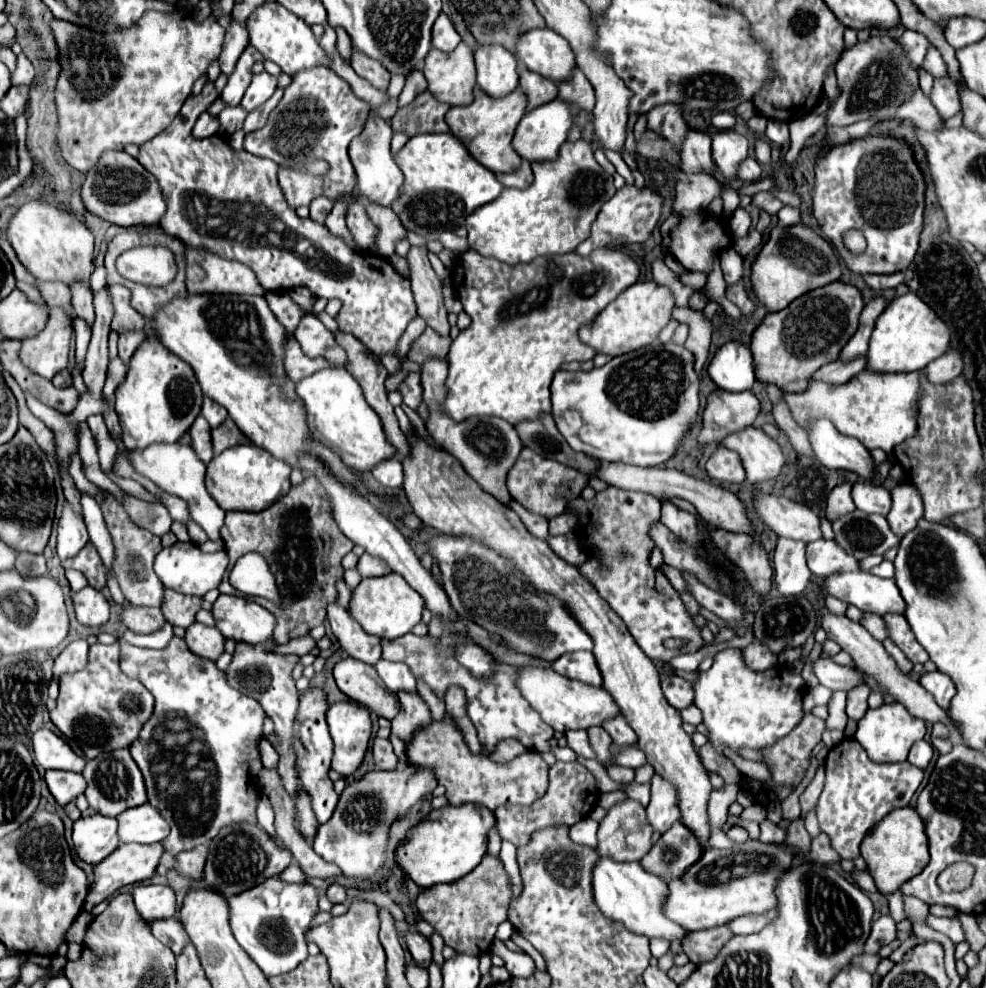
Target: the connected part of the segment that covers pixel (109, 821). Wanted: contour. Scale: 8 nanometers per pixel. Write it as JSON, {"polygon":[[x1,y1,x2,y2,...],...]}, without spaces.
{"polygon":[[100,813,80,817,78,821,74,821,72,841,78,857,86,863,96,865,120,847,118,821]]}

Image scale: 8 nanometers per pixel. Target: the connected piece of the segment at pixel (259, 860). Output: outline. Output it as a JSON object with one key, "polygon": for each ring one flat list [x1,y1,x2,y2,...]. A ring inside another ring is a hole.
{"polygon":[[248,823,224,827,218,837,212,839,208,849,210,851,204,867,204,885,206,889,212,889,226,899,264,883,268,877,280,875,292,863,290,851,280,849,276,841,272,841,258,825]]}

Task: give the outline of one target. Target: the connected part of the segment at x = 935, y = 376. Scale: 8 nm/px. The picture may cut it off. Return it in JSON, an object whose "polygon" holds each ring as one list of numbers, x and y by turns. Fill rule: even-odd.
{"polygon":[[946,351,924,369,924,375,932,385,946,385,954,381,960,373,962,373,962,357,958,351]]}

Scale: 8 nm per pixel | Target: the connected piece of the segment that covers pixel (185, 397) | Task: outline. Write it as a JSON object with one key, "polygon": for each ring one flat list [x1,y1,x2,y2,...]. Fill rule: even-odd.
{"polygon":[[146,339,134,353,126,381,116,389,116,413,122,425,122,443,144,449,150,443,176,443,200,415,202,391,188,363,168,353,158,341]]}

